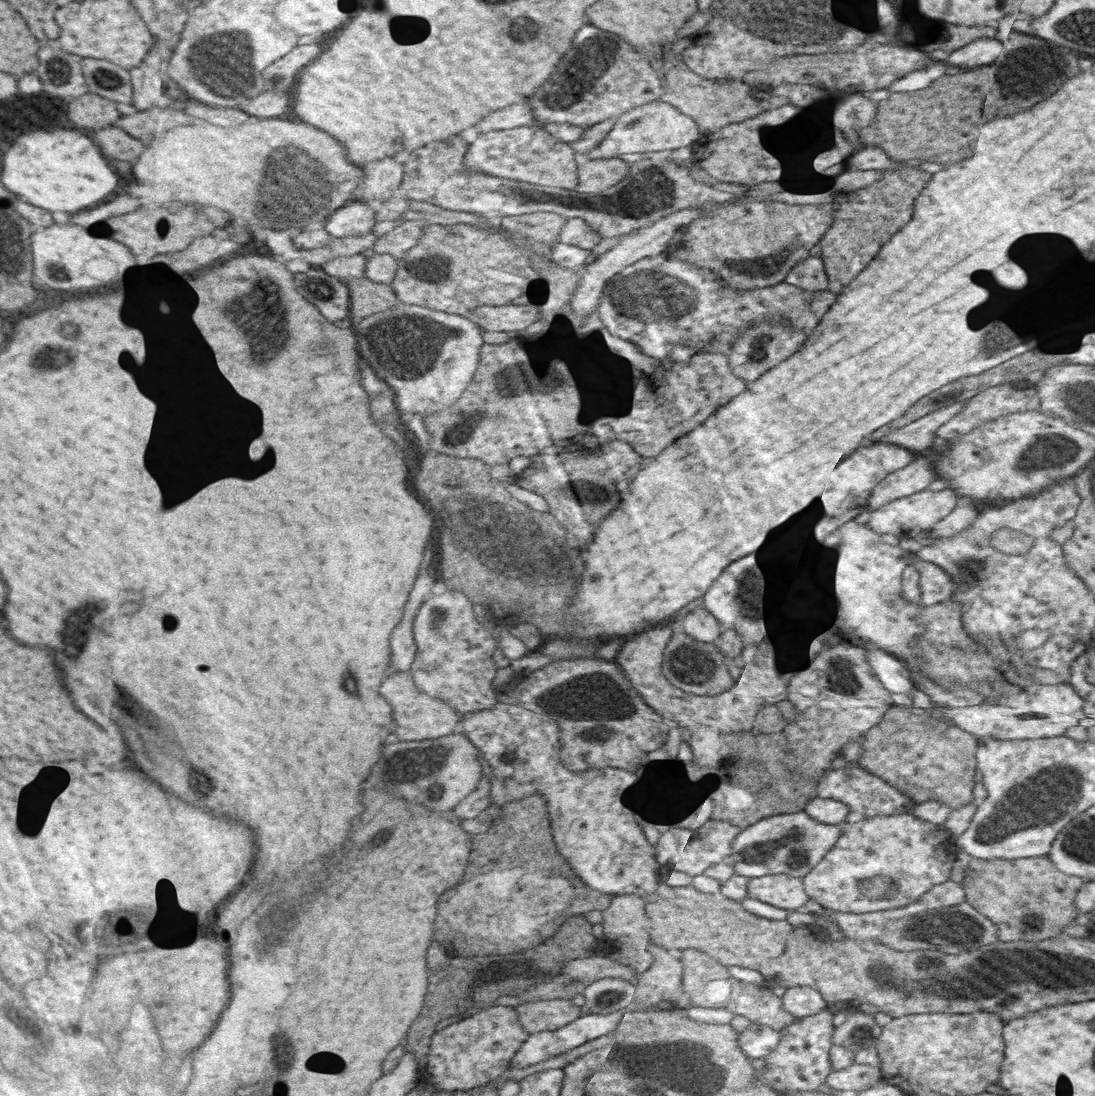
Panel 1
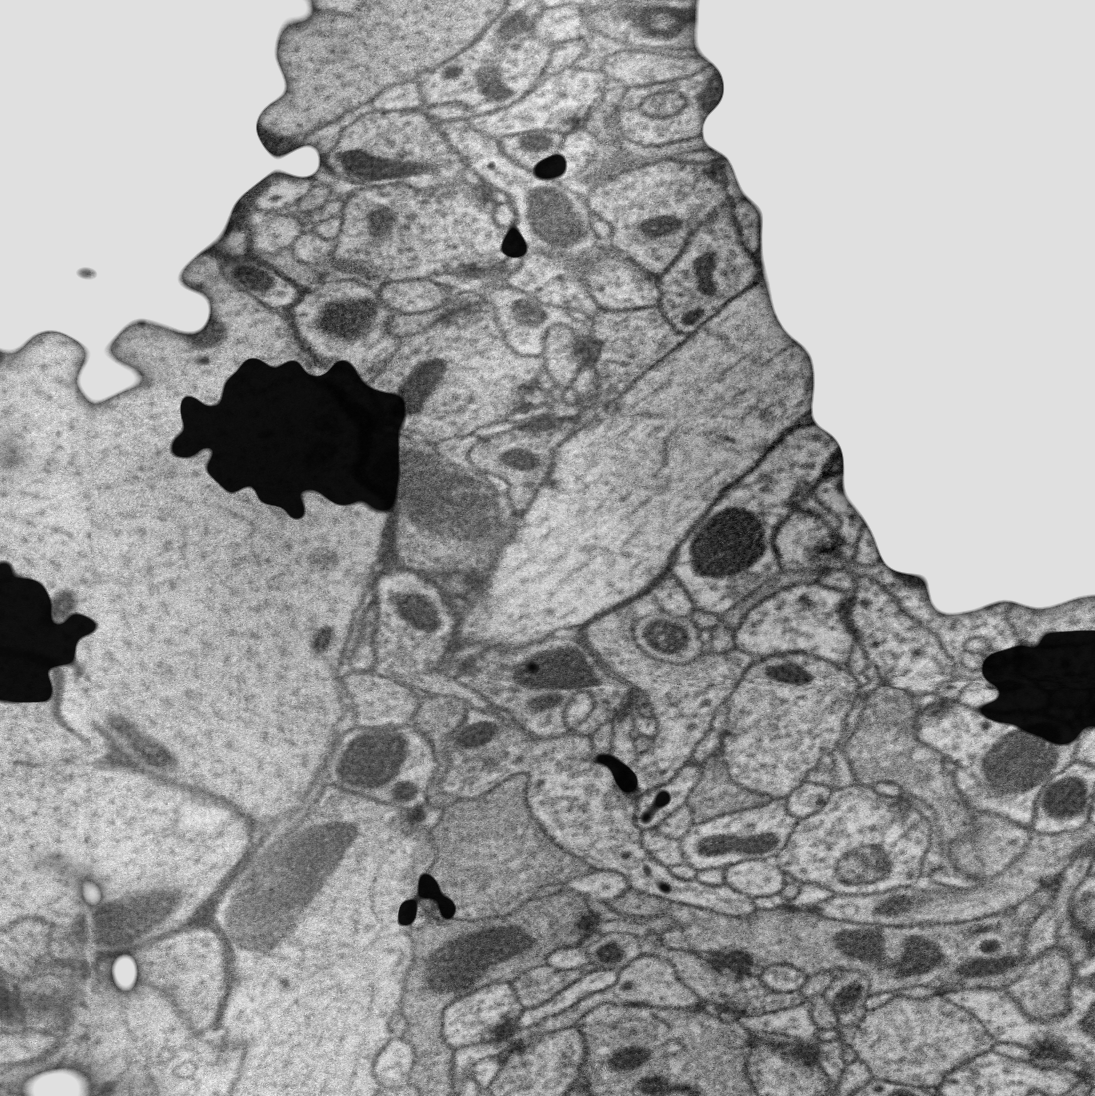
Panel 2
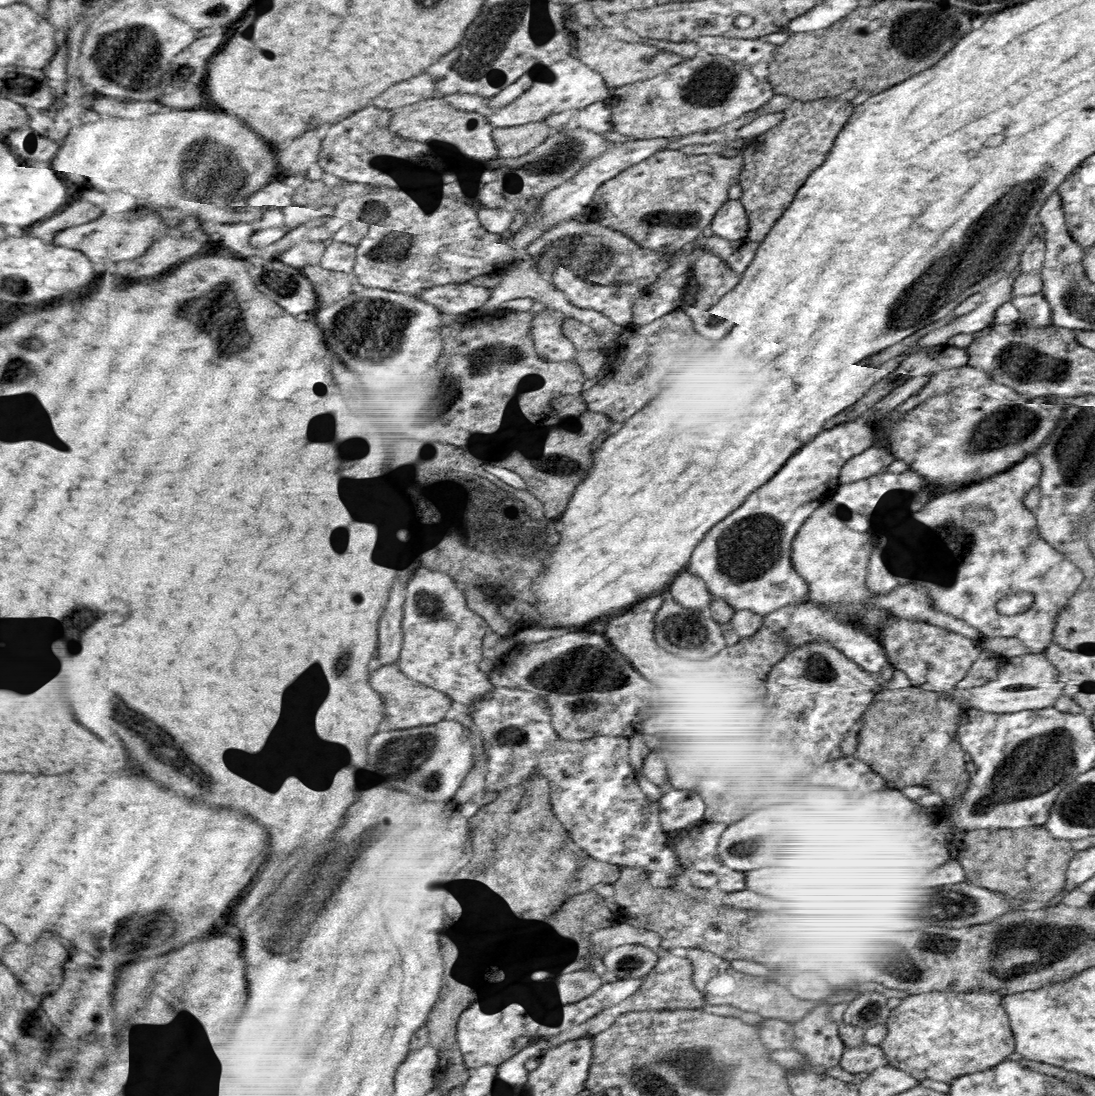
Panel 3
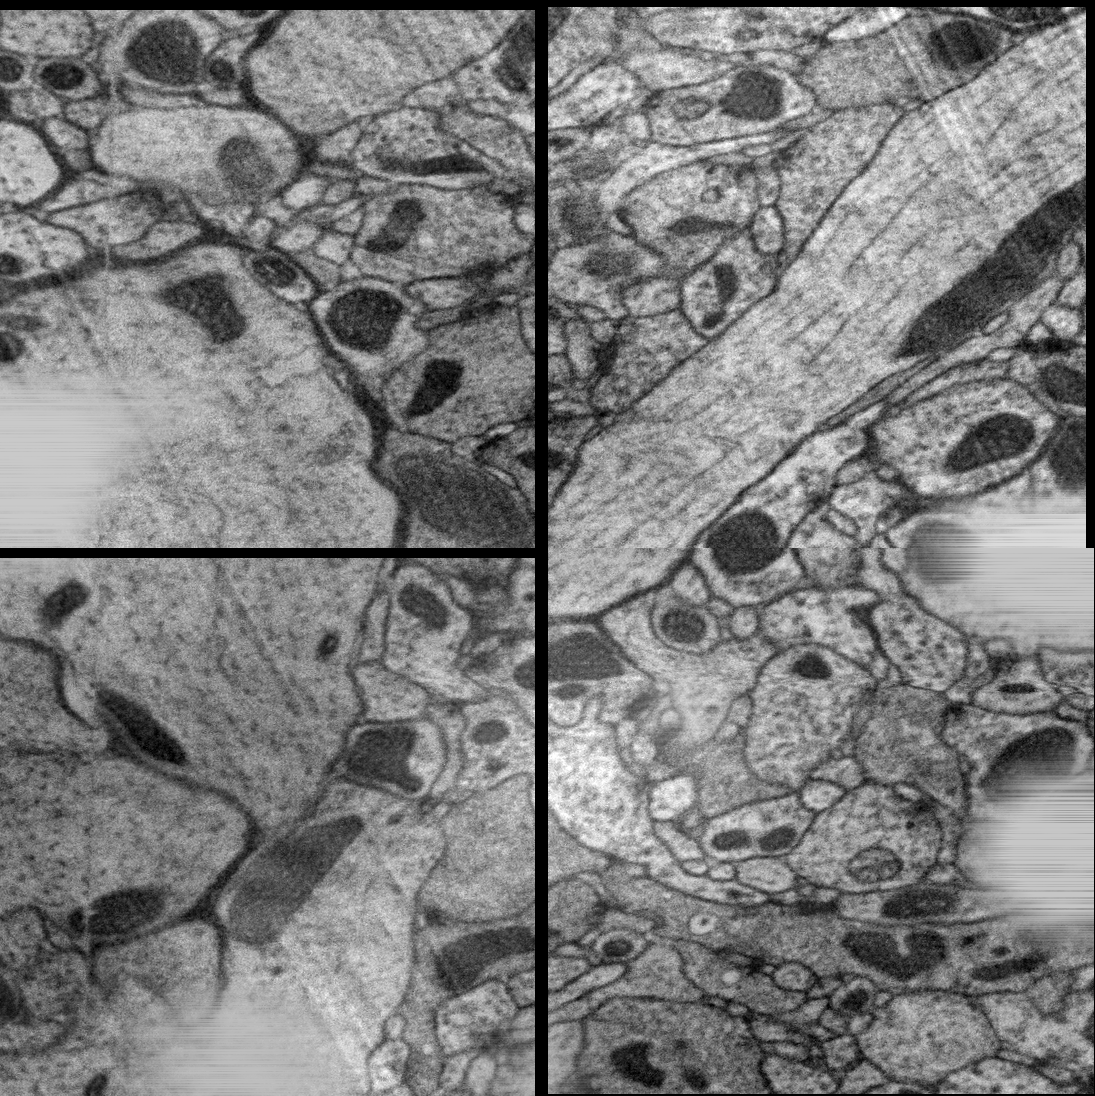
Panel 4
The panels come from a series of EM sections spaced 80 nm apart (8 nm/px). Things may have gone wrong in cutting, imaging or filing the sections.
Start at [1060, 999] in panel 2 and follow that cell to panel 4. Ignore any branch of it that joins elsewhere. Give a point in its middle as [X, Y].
[1047, 995]

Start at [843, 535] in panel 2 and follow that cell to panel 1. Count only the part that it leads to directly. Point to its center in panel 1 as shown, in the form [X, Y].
[907, 517]

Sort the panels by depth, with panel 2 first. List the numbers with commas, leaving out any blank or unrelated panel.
2, 4, 3, 1

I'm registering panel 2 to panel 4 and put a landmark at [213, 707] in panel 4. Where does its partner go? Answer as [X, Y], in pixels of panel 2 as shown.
[210, 716]

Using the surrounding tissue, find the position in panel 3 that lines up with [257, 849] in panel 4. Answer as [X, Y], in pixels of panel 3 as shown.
[276, 861]

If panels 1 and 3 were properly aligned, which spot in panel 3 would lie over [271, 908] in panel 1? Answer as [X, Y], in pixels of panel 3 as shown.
[286, 904]

